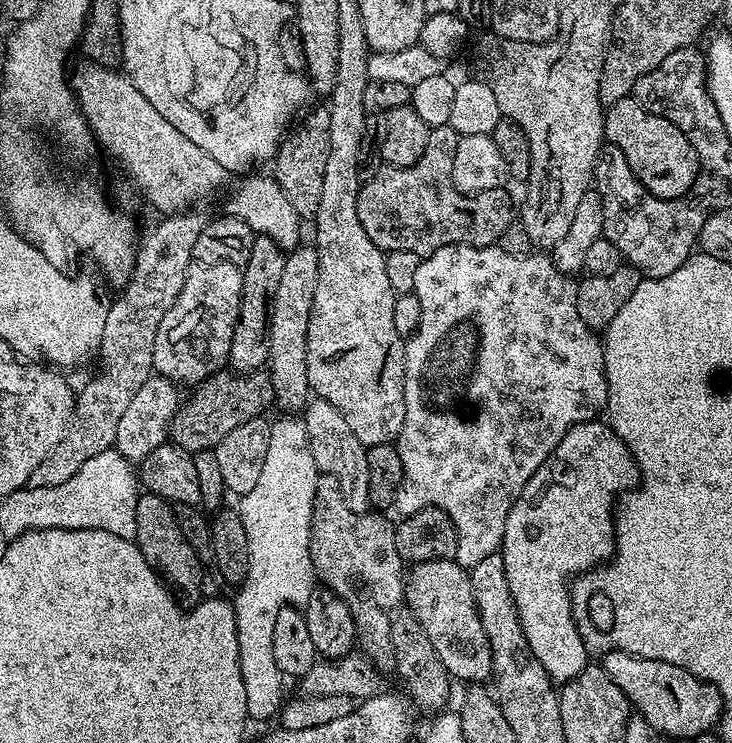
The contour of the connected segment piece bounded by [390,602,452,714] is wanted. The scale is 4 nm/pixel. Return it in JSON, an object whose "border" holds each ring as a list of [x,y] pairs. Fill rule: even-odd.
{"border":[[[402,602],[395,608],[391,615],[390,624],[391,644],[393,646],[394,669],[402,678],[406,678],[412,706],[419,712],[441,713],[448,705],[450,698],[450,686],[452,679],[446,668],[442,665],[442,660],[438,657],[438,652],[430,643],[430,638],[419,625],[417,618],[408,607]]]}

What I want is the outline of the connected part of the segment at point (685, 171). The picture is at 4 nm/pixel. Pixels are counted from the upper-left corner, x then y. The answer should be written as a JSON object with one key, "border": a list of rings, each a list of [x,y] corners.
{"border":[[[630,95],[607,105],[604,114],[604,138],[609,145],[612,143],[624,155],[624,160],[632,171],[631,175],[637,178],[650,194],[663,200],[673,200],[685,196],[694,186],[696,176],[700,172],[700,159],[690,138],[686,138],[686,134],[678,124],[670,122],[664,116],[654,114],[649,108],[639,104],[635,96]]]}

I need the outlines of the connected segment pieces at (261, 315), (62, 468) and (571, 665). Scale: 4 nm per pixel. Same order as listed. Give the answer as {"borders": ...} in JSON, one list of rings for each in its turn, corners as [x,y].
{"borders":[[[[257,236],[254,247],[250,250],[250,262],[242,266],[244,273],[244,289],[242,290],[242,302],[238,322],[234,326],[234,338],[230,338],[230,354],[228,364],[231,371],[238,373],[254,372],[263,369],[268,362],[268,313],[272,303],[272,291],[276,283],[282,278],[282,269],[286,267],[286,252],[278,246],[269,236]]],[[[196,211],[164,216],[145,236],[143,233],[132,277],[123,285],[121,292],[124,293],[108,304],[106,327],[102,330],[98,349],[98,356],[104,359],[105,368],[81,392],[79,389],[64,435],[50,454],[34,466],[34,474],[30,474],[27,487],[62,486],[62,482],[74,478],[74,474],[82,470],[83,464],[94,458],[94,454],[102,454],[115,445],[122,413],[126,411],[126,406],[130,406],[134,394],[138,394],[138,390],[142,390],[142,386],[154,374],[152,351],[158,326],[162,318],[166,318],[166,310],[170,310],[178,294],[182,294],[186,274],[194,263],[194,246],[202,230],[210,223],[209,217]]],[[[597,418],[595,420],[587,420],[585,424],[575,424],[571,430],[561,438],[558,442],[558,446],[554,446],[550,458],[546,458],[546,462],[542,462],[542,466],[538,466],[538,470],[534,470],[530,482],[526,482],[522,494],[518,494],[518,498],[514,502],[514,506],[506,518],[504,540],[500,544],[499,551],[502,562],[506,566],[506,582],[510,582],[510,594],[516,603],[518,618],[522,622],[522,630],[526,634],[528,649],[532,651],[534,658],[538,658],[538,662],[542,662],[542,670],[546,670],[546,674],[557,685],[563,686],[568,680],[573,680],[578,674],[582,674],[582,670],[588,667],[590,663],[590,656],[583,647],[582,638],[579,637],[578,630],[575,628],[575,622],[568,619],[566,601],[560,596],[558,578],[560,576],[569,576],[569,573],[572,573],[575,568],[588,568],[588,563],[592,561],[601,561],[610,556],[610,546],[616,543],[614,505],[618,499],[618,494],[623,494],[637,487],[639,479],[640,467],[637,466],[636,459],[630,454],[626,442],[622,442],[622,438],[618,438],[616,431],[614,431],[603,419]]]]}

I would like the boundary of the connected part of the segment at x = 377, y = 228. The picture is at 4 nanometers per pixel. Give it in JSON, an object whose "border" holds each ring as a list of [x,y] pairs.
{"border":[[[451,124],[438,126],[429,131],[426,150],[414,166],[405,168],[384,166],[369,180],[361,183],[358,194],[358,222],[362,222],[362,230],[366,230],[370,242],[374,242],[374,246],[378,246],[381,252],[387,254],[402,250],[423,258],[434,254],[434,250],[442,250],[442,246],[451,244],[465,244],[475,248],[491,248],[499,245],[506,226],[510,226],[514,222],[512,196],[510,193],[504,192],[508,190],[503,187],[479,192],[473,196],[456,189],[456,184],[452,181],[452,167],[459,141],[460,137],[456,135]]]}

